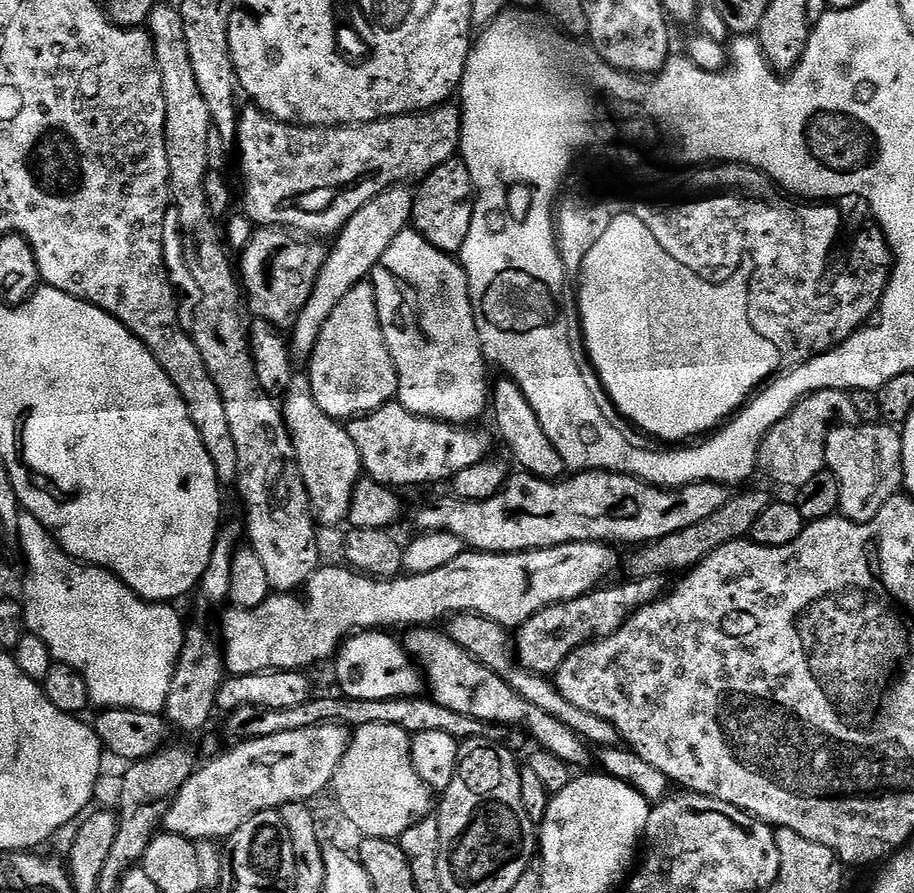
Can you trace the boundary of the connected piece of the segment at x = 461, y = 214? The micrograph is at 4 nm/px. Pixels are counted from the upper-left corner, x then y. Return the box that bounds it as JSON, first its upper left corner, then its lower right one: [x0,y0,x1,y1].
[411,158,473,254]

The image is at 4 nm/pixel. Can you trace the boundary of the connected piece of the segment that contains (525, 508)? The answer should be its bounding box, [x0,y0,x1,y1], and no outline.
[416,470,730,552]

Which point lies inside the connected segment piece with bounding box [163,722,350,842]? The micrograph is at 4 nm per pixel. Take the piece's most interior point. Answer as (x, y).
(270, 771)

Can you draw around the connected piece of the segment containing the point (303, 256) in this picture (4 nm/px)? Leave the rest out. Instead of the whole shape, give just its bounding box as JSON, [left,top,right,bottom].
[238,226,326,330]

